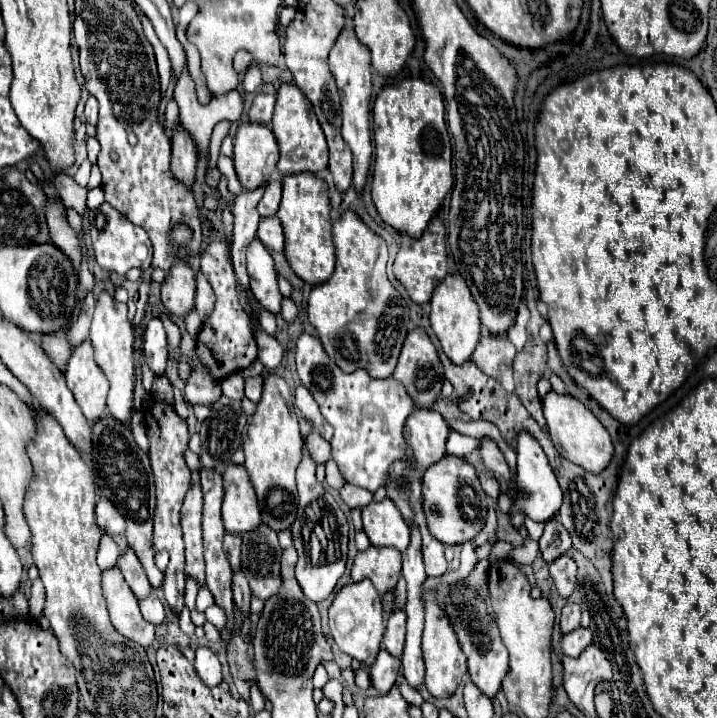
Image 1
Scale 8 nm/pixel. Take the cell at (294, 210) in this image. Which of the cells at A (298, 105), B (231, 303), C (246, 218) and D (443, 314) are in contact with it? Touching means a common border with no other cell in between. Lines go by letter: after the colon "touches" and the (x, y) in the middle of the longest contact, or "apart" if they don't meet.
A: touches (299, 172)
B: apart
C: apart
D: apart

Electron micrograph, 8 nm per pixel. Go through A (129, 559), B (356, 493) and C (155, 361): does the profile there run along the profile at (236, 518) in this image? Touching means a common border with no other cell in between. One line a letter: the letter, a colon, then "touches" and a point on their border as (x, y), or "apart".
A: apart
B: apart
C: apart

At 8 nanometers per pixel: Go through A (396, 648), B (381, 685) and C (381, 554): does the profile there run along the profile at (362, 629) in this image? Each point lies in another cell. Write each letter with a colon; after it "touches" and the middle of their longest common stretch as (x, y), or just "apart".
A: touches (383, 637)
B: touches (374, 659)
C: touches (372, 584)

